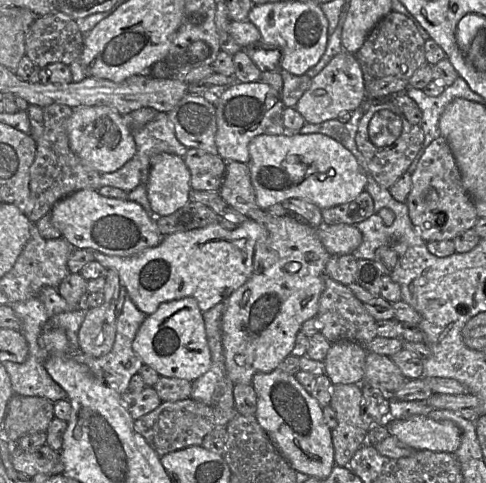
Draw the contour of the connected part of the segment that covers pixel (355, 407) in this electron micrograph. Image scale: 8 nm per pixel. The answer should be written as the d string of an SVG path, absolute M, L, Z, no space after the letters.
M338 384L332 387L331 407L336 413L338 425L332 430L335 464L348 467L354 454L367 443L369 430L362 419L362 390L361 384Z

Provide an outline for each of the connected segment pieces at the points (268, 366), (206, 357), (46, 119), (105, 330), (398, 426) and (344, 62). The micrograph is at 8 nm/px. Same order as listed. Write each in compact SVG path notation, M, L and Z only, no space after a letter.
M227 162L220 195L242 214L263 224L268 230L267 237L260 238L256 244L251 276L228 298L221 324L228 376L234 384L251 384L256 373L269 373L280 367L284 359L291 354L303 323L317 317L320 297L325 289L326 264L331 255L323 246L315 227L300 221L293 214L280 217L270 215L258 205L249 164Z
M185 297L162 303L157 311L146 317L132 344L134 352L145 365L157 371L160 376L195 381L211 367L211 352L208 345L203 312L193 297Z
M64 104L43 107L43 134L36 142L36 157L30 167L32 210L28 219L35 223L61 199L83 189L99 190L101 173L84 163L70 148L67 122L73 108Z
M107 269L106 285L104 289L104 302L97 308L89 309L78 333L80 350L89 356L98 358L108 354L116 337L116 304L120 296L120 277L116 270Z
M422 415L392 419L386 428L415 450L454 453L461 443L461 430L450 420L434 420Z
M342 51L312 78L310 87L294 108L303 116L305 124L318 124L337 119L343 113L354 112L364 102L366 102L366 89L362 66L355 54Z

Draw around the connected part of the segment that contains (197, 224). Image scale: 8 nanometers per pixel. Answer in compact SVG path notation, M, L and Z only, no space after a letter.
M189 201L176 212L167 216L161 216L156 223L160 232L167 236L220 223L220 217L208 205Z

